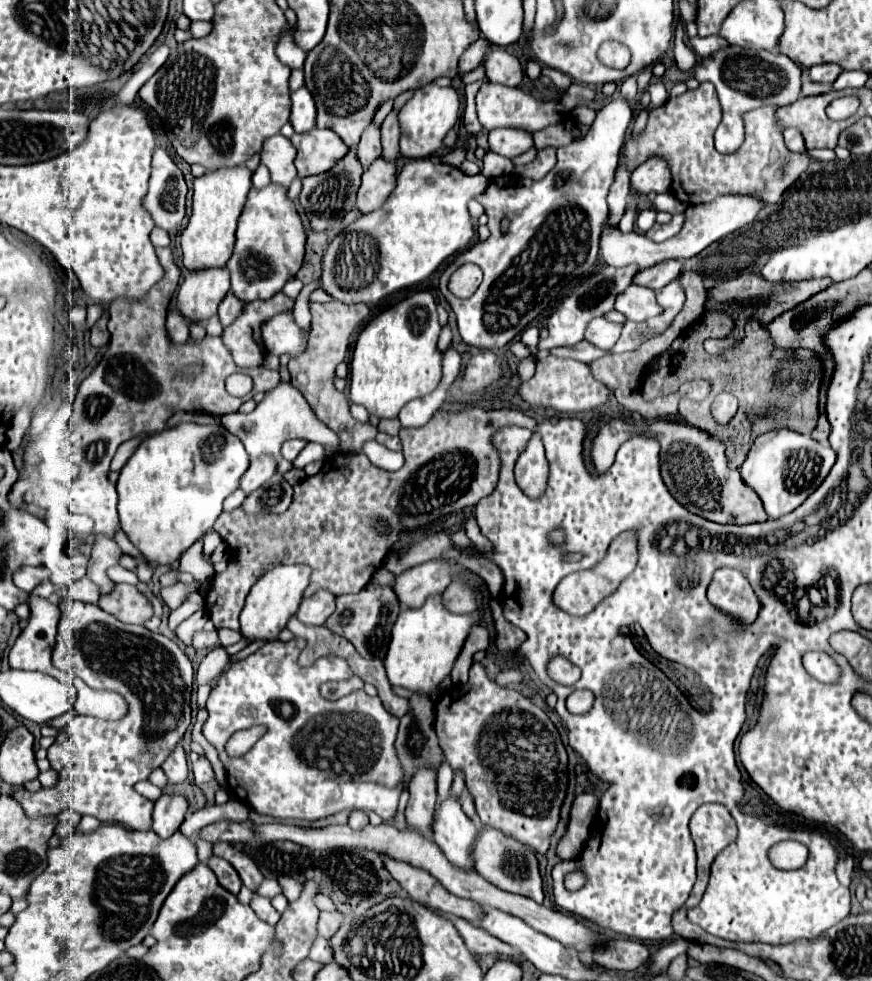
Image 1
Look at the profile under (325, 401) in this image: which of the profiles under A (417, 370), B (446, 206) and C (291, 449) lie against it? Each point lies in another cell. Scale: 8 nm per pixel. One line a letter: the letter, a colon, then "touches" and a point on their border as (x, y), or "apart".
A: touches (362, 325)
B: touches (352, 304)
C: apart

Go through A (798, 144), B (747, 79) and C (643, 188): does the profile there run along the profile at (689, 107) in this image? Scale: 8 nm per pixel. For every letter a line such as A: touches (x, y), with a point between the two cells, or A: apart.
A: touches (788, 147)
B: touches (721, 119)
C: touches (668, 165)

